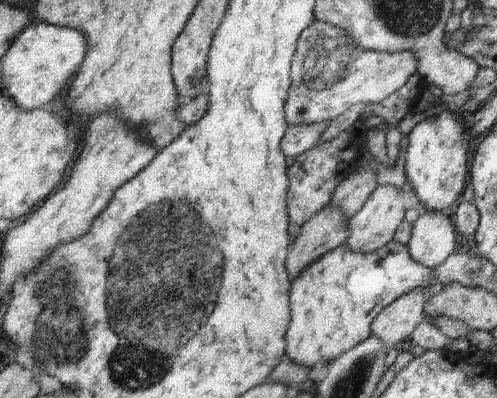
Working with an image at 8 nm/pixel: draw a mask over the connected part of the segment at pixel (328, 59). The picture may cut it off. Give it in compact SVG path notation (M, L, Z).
M314 19L300 32L295 43L290 62L289 86L283 107L286 125L288 127L296 124L328 122L345 112L350 106L382 101L407 82L407 79L416 72L416 64L415 55L409 51L388 53L360 49L339 27Z

